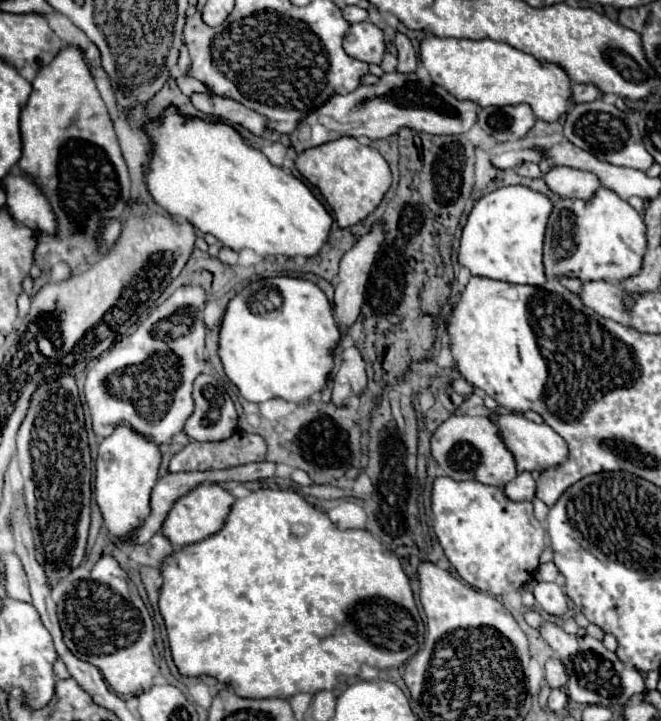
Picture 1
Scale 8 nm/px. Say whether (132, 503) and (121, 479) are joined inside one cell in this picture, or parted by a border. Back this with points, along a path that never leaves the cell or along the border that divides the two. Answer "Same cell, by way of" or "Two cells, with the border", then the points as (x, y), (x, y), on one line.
Same cell, by way of (122, 491)

